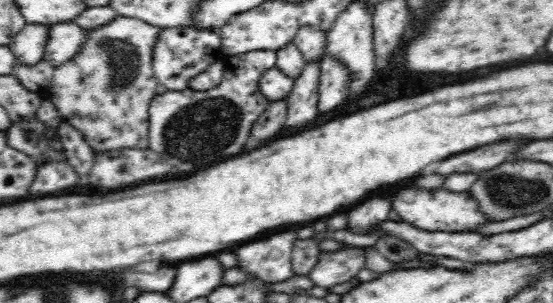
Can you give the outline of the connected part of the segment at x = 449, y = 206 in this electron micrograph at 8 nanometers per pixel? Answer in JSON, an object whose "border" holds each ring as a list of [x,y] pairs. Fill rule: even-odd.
{"border":[[[414,186],[414,188],[400,190],[396,196],[391,198],[391,205],[404,222],[428,232],[473,231],[478,226],[490,222],[490,219],[478,209],[478,202],[468,191],[453,192],[442,189],[442,187],[426,190]]]}

